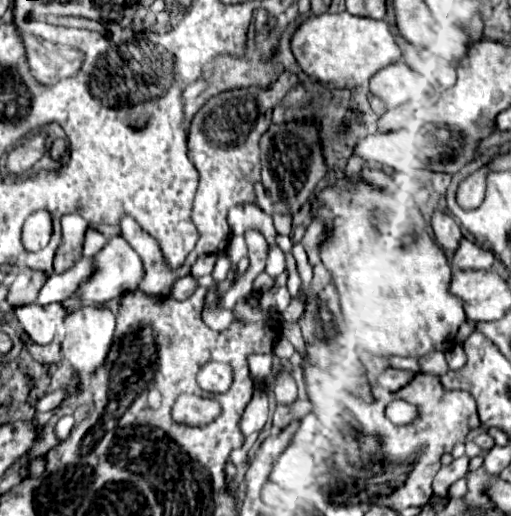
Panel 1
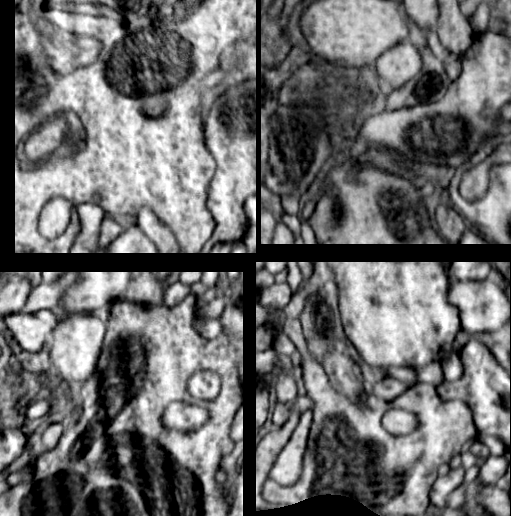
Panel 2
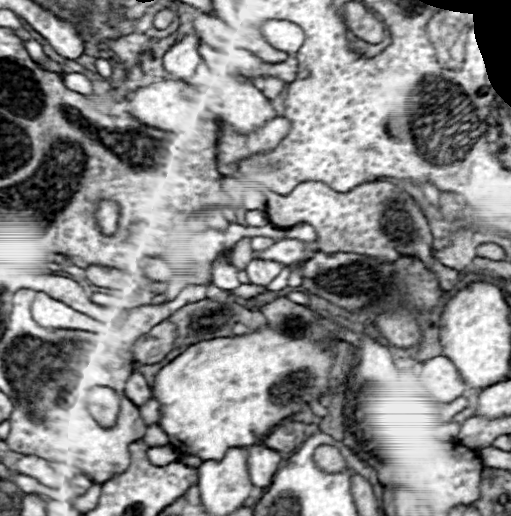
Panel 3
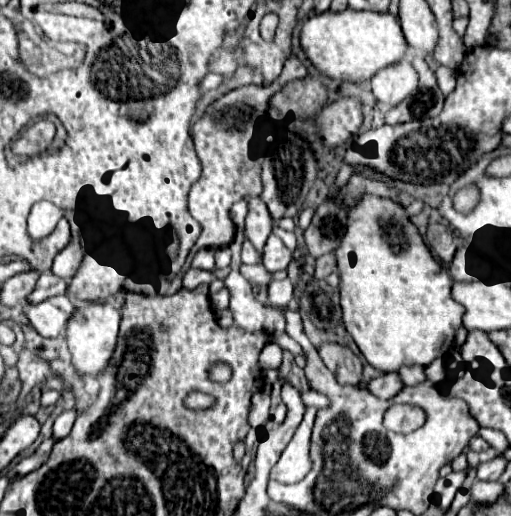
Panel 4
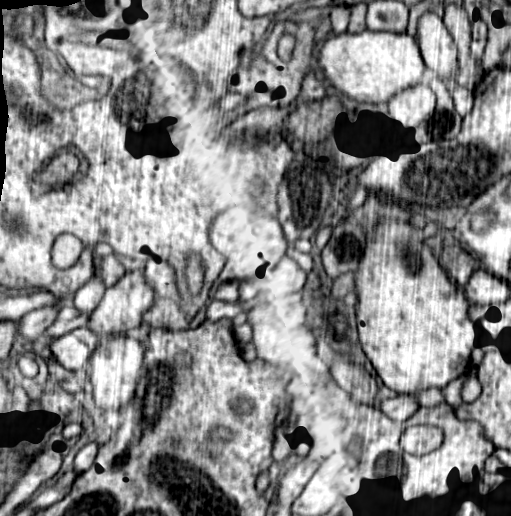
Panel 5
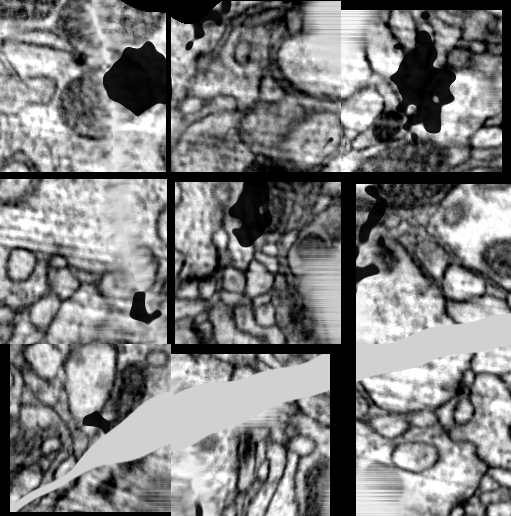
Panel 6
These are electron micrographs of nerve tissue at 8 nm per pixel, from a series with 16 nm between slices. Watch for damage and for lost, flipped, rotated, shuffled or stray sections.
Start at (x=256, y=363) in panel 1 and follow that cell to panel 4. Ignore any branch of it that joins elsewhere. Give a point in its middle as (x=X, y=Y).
(x=273, y=353)

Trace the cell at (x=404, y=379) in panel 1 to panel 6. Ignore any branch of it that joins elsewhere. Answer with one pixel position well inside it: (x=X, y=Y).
(x=390, y=426)

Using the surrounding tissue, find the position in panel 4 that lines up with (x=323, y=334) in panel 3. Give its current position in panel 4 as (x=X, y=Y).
(x=342, y=197)

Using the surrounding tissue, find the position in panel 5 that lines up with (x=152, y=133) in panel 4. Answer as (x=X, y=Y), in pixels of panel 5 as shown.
(x=177, y=165)

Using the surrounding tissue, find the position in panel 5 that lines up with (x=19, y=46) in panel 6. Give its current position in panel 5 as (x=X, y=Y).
(x=76, y=45)

